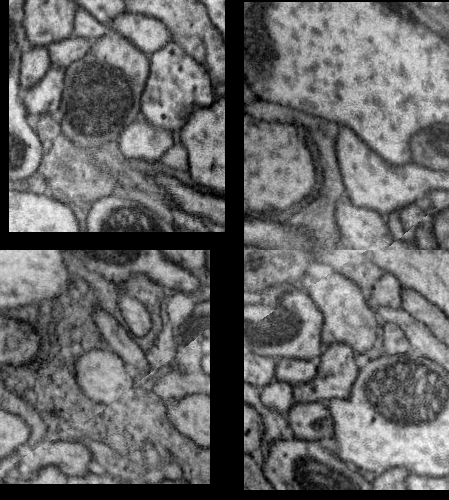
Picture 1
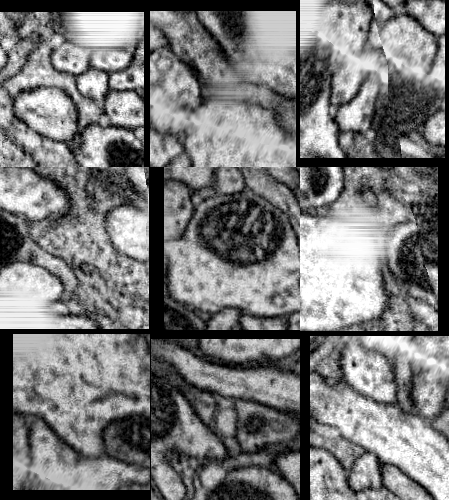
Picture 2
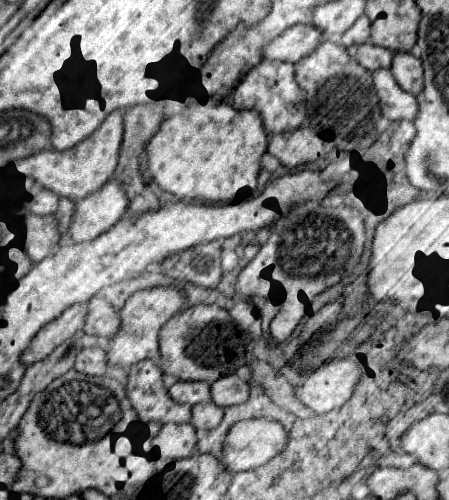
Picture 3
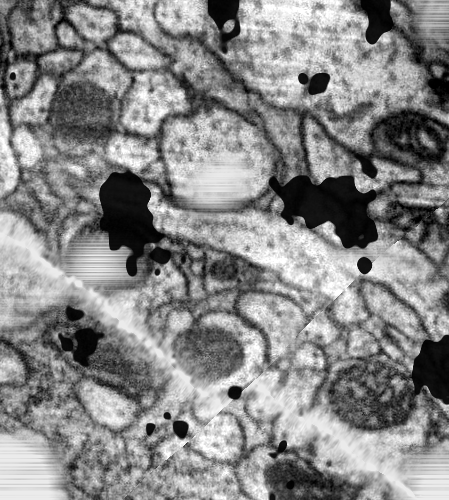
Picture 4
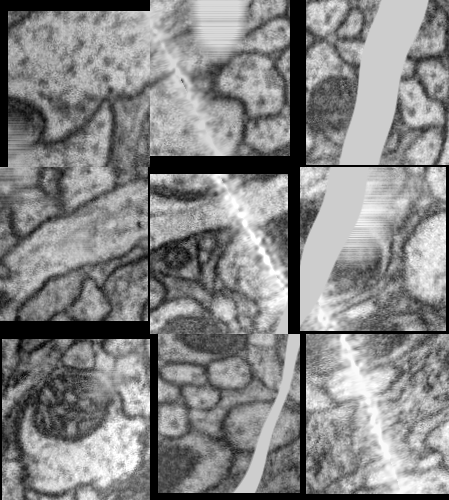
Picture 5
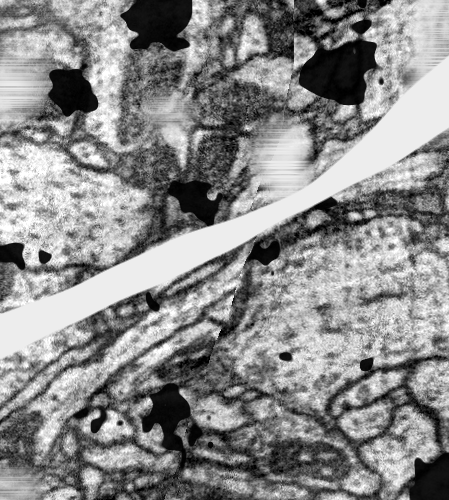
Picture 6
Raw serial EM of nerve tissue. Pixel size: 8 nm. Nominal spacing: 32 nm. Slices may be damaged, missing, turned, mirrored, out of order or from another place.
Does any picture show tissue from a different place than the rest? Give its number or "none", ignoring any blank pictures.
6

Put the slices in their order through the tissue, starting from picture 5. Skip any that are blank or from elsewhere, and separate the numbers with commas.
5, 4, 3, 2, 1

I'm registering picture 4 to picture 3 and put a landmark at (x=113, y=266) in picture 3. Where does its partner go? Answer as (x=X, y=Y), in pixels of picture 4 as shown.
(x=314, y=273)

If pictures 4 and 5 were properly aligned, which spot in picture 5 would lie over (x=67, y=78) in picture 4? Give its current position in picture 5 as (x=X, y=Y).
(x=351, y=70)

